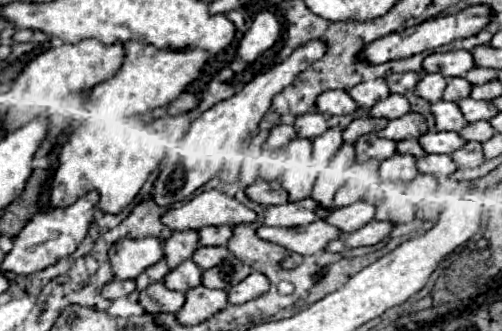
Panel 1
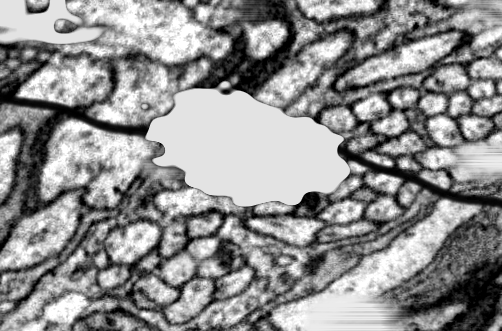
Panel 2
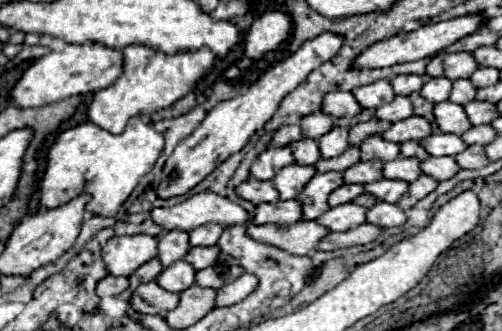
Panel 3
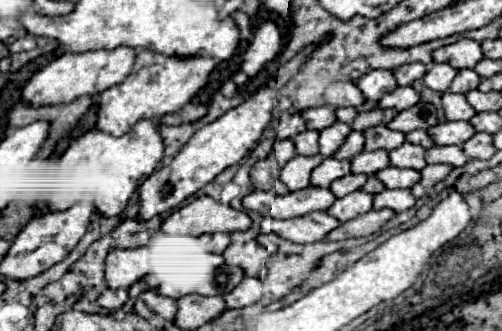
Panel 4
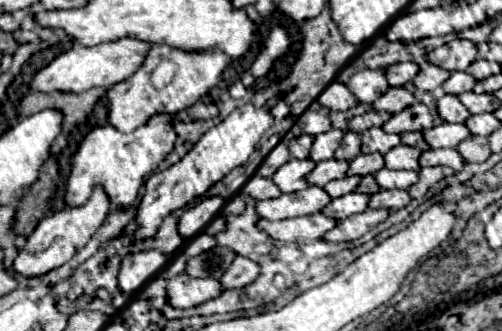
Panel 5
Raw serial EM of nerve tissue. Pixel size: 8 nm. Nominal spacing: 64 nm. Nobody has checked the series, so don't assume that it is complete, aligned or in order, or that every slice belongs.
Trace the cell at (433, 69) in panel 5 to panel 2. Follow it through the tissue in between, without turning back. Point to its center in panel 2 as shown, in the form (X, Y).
(431, 104)

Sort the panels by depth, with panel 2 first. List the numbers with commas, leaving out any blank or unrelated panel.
2, 3, 1, 4, 5

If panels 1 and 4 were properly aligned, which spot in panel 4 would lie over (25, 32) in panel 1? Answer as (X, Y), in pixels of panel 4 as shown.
(30, 42)

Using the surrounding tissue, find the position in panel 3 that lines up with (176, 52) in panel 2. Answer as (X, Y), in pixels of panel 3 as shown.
(178, 45)

